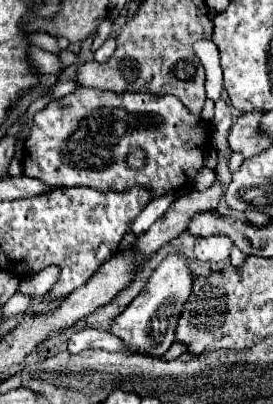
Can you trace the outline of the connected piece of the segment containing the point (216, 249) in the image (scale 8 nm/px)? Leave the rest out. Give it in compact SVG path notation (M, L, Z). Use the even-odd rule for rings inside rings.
M208 236L208 238L200 238L196 242L194 254L198 260L220 264L220 262L228 262L232 246L234 246L234 242L228 236Z

